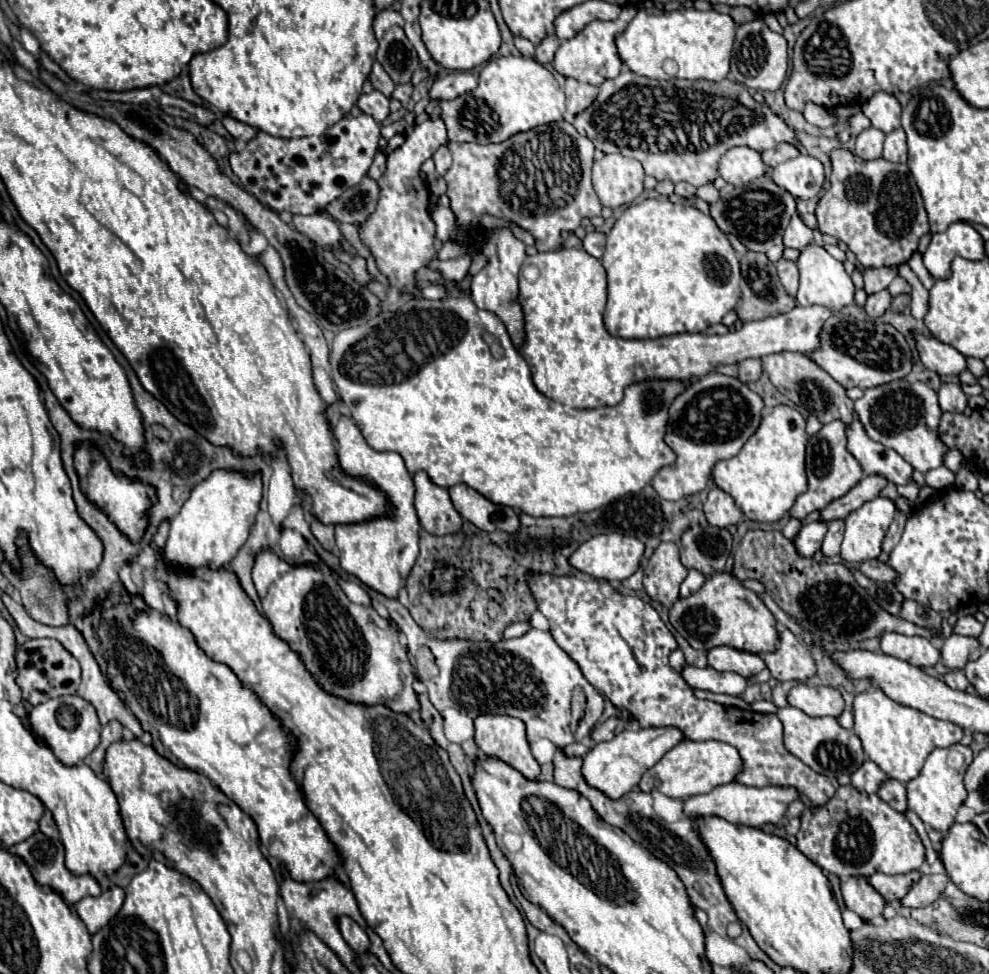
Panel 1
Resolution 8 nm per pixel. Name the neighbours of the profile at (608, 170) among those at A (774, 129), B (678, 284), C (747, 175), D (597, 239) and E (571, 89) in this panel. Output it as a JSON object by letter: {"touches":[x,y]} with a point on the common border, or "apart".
{"A":{"touches":[630,157]},"B":{"touches":[633,202]},"C":"apart","D":"apart","E":"apart"}

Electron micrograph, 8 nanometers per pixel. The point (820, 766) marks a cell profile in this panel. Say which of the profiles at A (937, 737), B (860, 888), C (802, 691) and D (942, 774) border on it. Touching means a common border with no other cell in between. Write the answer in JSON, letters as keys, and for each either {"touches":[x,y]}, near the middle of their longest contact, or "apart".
{"A":{"touches":[860,743]},"B":"apart","C":{"touches":[811,715]},"D":"apart"}

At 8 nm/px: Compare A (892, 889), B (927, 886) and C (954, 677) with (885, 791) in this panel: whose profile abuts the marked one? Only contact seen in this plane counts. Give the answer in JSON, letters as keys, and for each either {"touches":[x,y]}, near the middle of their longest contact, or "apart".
{"A":"apart","B":"apart","C":"apart"}

